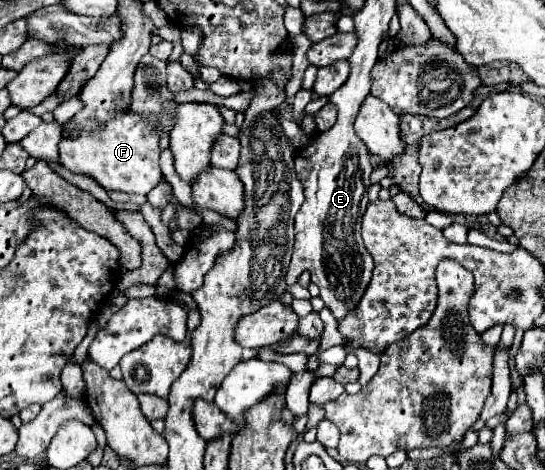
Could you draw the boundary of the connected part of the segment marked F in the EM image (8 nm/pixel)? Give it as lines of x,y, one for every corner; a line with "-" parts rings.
131,110
105,124
87,122
77,138
61,138
59,164
73,174
93,178
107,192
147,196
161,182
157,126
149,116

